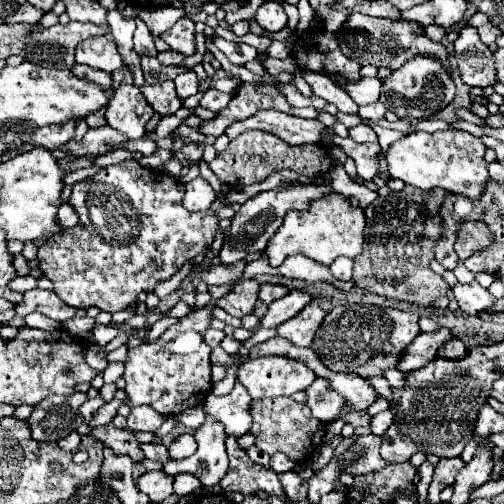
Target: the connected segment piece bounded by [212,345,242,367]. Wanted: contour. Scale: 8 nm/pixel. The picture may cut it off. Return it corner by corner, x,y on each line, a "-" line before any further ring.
218,345
216,349
214,349
214,353
212,353
212,363
222,363
224,367
230,367
230,365
236,365
236,367
240,367
242,365
242,361
236,361
236,359
232,359
228,353
224,353
224,349

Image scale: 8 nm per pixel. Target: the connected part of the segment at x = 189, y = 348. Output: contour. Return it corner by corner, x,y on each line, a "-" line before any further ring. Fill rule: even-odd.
214,301
208,303
202,309
192,309
190,315
182,317
180,323
172,325
170,329
166,329
162,333
162,337
158,337
156,341
144,343
144,345
128,351
128,363
126,363
126,371
124,371
128,401
122,401
124,405
128,405
128,407
134,407
134,405
150,405
160,415
172,417
172,415
182,413
188,407
196,407
196,405
202,405
204,403
206,395
212,391
212,379
210,379
212,377
210,375
210,353
212,353
212,349
204,343
202,335
210,327
212,307
214,307

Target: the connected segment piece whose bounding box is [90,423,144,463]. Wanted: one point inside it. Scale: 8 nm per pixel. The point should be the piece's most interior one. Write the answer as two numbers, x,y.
121,441

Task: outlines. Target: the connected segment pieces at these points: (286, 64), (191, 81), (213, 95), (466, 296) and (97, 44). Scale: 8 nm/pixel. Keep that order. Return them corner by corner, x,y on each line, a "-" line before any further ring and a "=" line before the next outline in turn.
266,57
266,59
262,61
262,67
264,67
266,73
272,75
272,77
278,75
278,73
282,73
282,71
286,71
286,73
298,71
298,65
294,63
292,57
288,57
288,59
272,59
272,57
=
190,69
184,71
184,73
180,73
180,75
174,79
174,83
176,83
176,93
178,93
180,99
186,99
186,97
198,93
198,77
196,77
196,73
190,71
=
208,89
208,91
204,93
202,101
200,101
200,107
206,107
206,109
218,113
218,111
222,111
222,109
228,105
230,99
232,99
232,97
226,95
226,93
220,93
220,91
216,91
216,89
=
476,281
468,283
468,285
462,285
462,283
456,283
452,287
452,293
458,301
458,307
460,311
464,311
466,315
476,315
488,307
494,305
494,297
488,293
488,289
480,287
=
108,37
84,39
76,47
76,63
88,65
92,69
106,71
106,73
112,73
124,65
122,57
116,51
114,41
108,41

